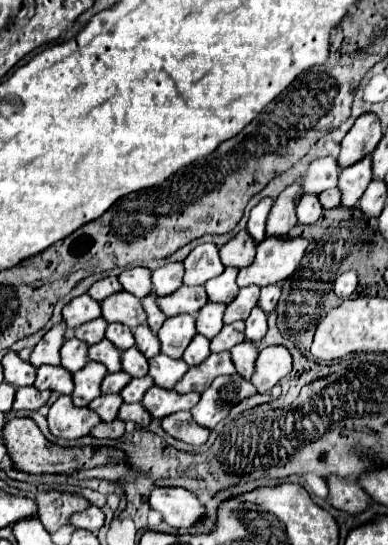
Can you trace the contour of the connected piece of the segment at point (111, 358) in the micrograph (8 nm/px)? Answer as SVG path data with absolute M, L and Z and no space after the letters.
M101 339L95 347L89 347L89 359L103 363L109 373L121 371L121 351L109 339Z

